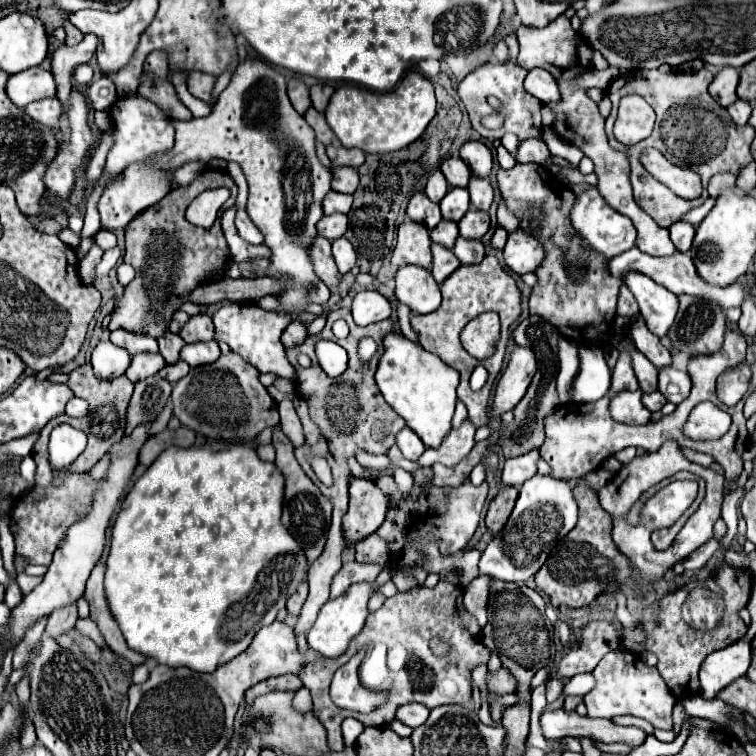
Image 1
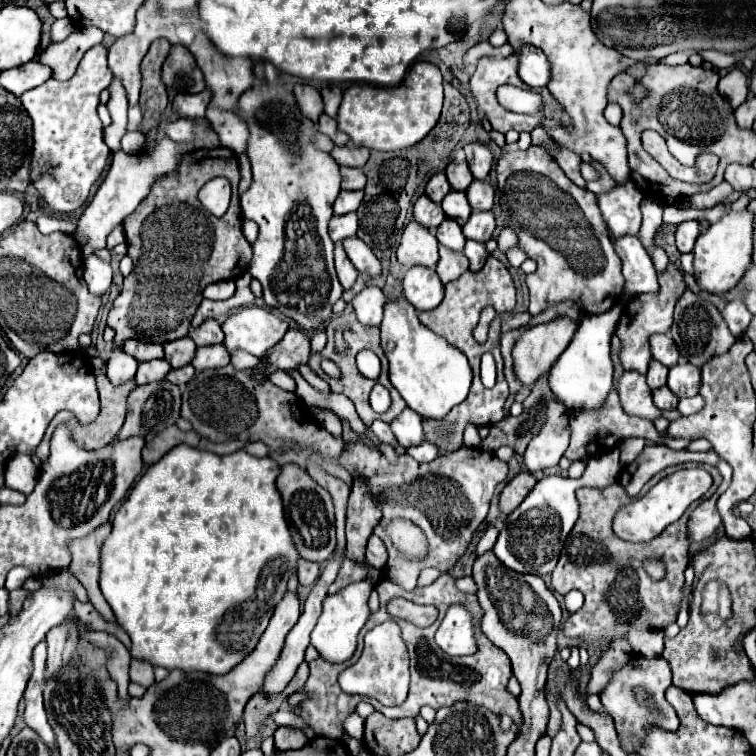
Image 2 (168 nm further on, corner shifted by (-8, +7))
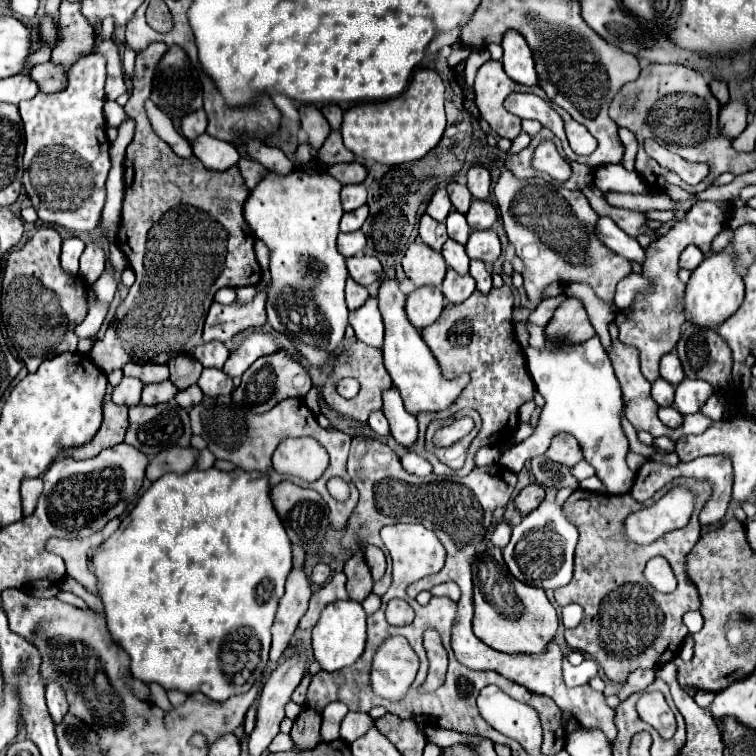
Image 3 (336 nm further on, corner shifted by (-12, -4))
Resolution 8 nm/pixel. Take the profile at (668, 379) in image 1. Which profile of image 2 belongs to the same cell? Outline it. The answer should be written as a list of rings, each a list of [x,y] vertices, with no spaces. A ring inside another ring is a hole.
[[[680,360],[676,366],[670,368],[668,388],[678,398],[696,396],[698,388],[700,388],[700,368],[694,364],[688,364],[686,360]]]

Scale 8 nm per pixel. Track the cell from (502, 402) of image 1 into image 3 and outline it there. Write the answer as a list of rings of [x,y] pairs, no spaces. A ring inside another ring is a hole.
[[[566,297],[566,301],[554,311],[554,317],[546,325],[546,337],[554,339],[572,339],[576,341],[586,341],[594,335],[594,327],[588,319],[588,313],[582,305],[580,299],[576,297]]]

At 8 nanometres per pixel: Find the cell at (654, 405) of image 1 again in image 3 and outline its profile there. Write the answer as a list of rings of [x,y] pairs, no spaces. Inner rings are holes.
[[[662,407],[658,415],[660,415],[660,419],[662,419],[668,427],[680,427],[680,425],[682,425],[682,419],[684,419],[674,407]]]

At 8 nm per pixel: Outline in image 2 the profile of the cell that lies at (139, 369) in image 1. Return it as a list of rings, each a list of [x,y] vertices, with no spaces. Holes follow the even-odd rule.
[[[160,358],[160,360],[150,360],[150,362],[142,362],[138,366],[138,372],[136,372],[136,384],[142,386],[142,384],[148,384],[148,382],[156,382],[156,380],[164,380],[168,370],[172,366]]]

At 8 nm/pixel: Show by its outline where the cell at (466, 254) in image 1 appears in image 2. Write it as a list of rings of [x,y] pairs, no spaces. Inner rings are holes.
[[[466,240],[464,254],[466,254],[468,260],[470,260],[470,270],[472,270],[472,272],[480,270],[480,268],[484,266],[486,258],[490,256],[488,250],[486,250],[486,246],[484,246],[482,242],[476,242],[476,240]]]

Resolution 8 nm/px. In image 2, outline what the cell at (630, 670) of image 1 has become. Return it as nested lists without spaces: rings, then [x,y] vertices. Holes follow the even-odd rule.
[[[634,654],[622,668],[614,672],[608,686],[600,692],[600,700],[612,716],[622,747],[628,754],[634,753],[635,746],[644,742],[644,734],[646,728],[650,728],[650,724],[658,724],[664,730],[678,730],[680,724],[678,716],[665,698],[666,688],[670,684],[672,684],[672,672],[670,672],[670,664],[664,658],[644,658]],[[636,688],[642,688],[646,694],[650,694],[656,708],[642,706],[636,700]]]

